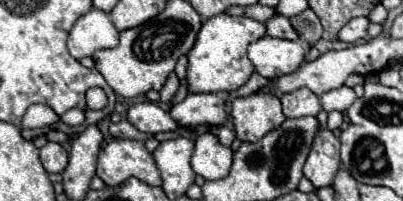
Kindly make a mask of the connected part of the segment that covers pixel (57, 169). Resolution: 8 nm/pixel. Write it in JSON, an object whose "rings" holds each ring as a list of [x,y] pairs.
{"rings":[[[49,141],[45,147],[41,147],[41,165],[47,173],[61,173],[67,167],[67,151],[59,145]]]}

